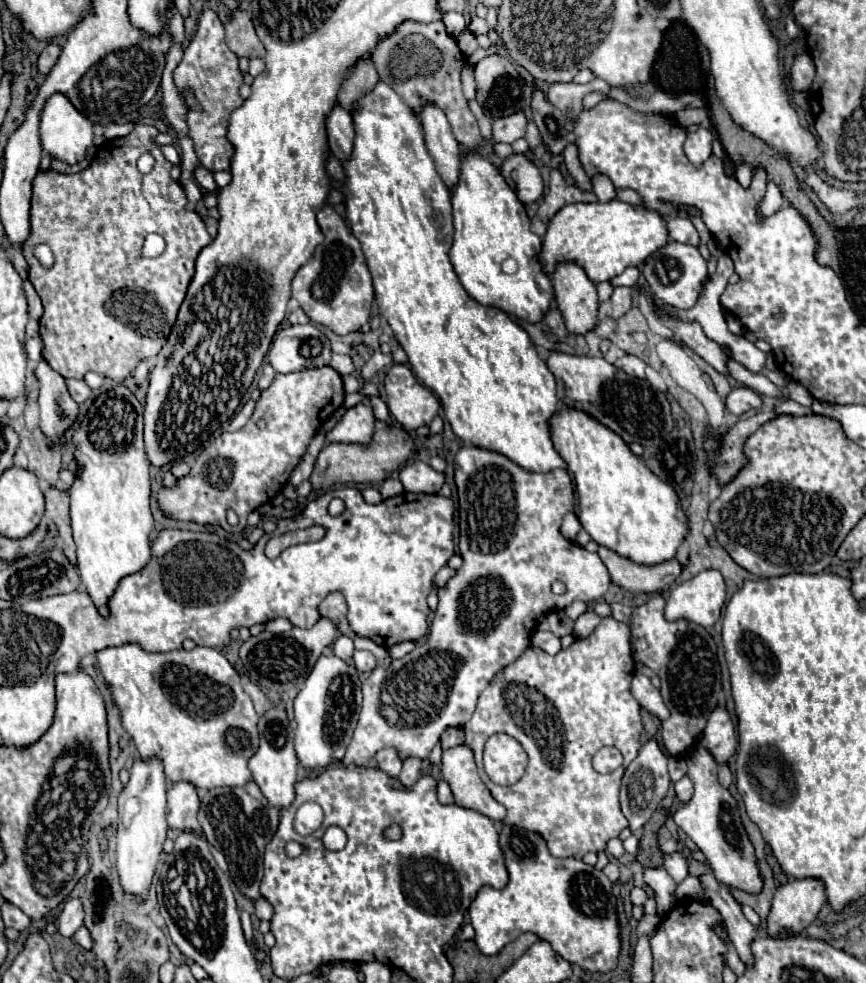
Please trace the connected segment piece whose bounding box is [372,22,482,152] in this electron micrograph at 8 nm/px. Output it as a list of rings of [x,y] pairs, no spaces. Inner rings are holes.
[[[404,22],[398,26],[398,30],[384,38],[378,48],[372,54],[372,62],[378,70],[378,76],[384,84],[396,90],[396,94],[416,112],[420,114],[420,108],[424,104],[436,104],[442,108],[442,112],[448,116],[448,122],[452,126],[452,132],[456,140],[468,148],[478,150],[482,144],[482,136],[478,132],[478,124],[474,114],[468,108],[468,100],[462,96],[462,84],[460,84],[460,72],[466,64],[464,54],[460,52],[456,40],[448,36],[442,22],[432,24],[418,24],[418,22]],[[452,42],[454,42],[454,68],[452,66]]]

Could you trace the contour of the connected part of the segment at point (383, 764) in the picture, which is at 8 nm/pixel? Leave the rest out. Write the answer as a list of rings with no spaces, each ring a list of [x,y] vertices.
[[[384,748],[384,750],[380,750],[380,752],[376,754],[376,762],[378,762],[378,768],[380,768],[386,776],[390,776],[390,778],[398,778],[400,768],[402,768],[402,760],[398,758],[396,750],[392,750],[392,748]]]

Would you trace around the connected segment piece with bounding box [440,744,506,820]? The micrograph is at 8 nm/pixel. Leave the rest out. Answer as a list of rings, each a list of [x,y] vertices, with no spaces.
[[[462,744],[444,750],[440,772],[452,790],[456,806],[476,810],[490,820],[504,820],[506,808],[492,798],[490,790],[480,780],[474,764],[474,754],[468,746]]]

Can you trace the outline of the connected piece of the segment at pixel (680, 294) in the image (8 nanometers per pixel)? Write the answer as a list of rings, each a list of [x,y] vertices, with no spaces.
[[[668,242],[664,248],[656,250],[642,266],[642,276],[646,278],[654,298],[658,298],[664,304],[676,306],[676,308],[692,308],[702,292],[704,282],[708,280],[708,268],[706,260],[698,252],[696,246],[680,244],[680,242]]]

